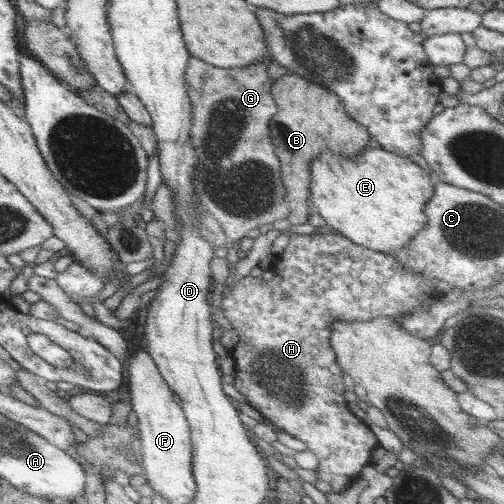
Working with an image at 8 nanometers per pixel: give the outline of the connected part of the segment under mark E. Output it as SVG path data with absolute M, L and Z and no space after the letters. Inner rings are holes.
M366 148L360 155L345 158L342 155L322 153L310 167L311 204L327 226L351 240L357 246L386 255L402 251L427 223L425 206L434 194L432 178L426 170L409 158L397 156L382 148Z

